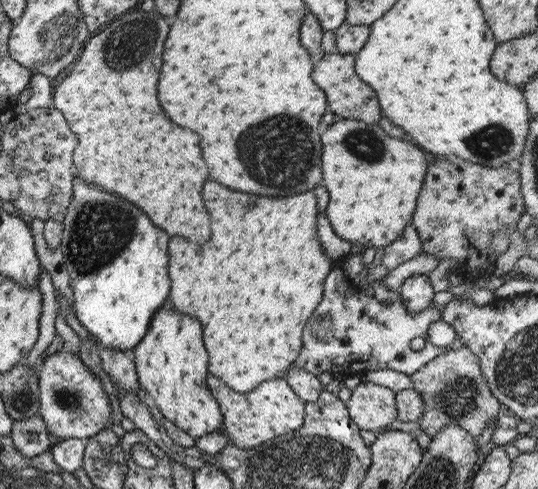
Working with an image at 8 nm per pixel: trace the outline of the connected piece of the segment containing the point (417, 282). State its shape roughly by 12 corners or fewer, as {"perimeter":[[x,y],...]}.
{"perimeter":[[428,275],[407,277],[397,292],[407,313],[423,311],[434,293]]}

